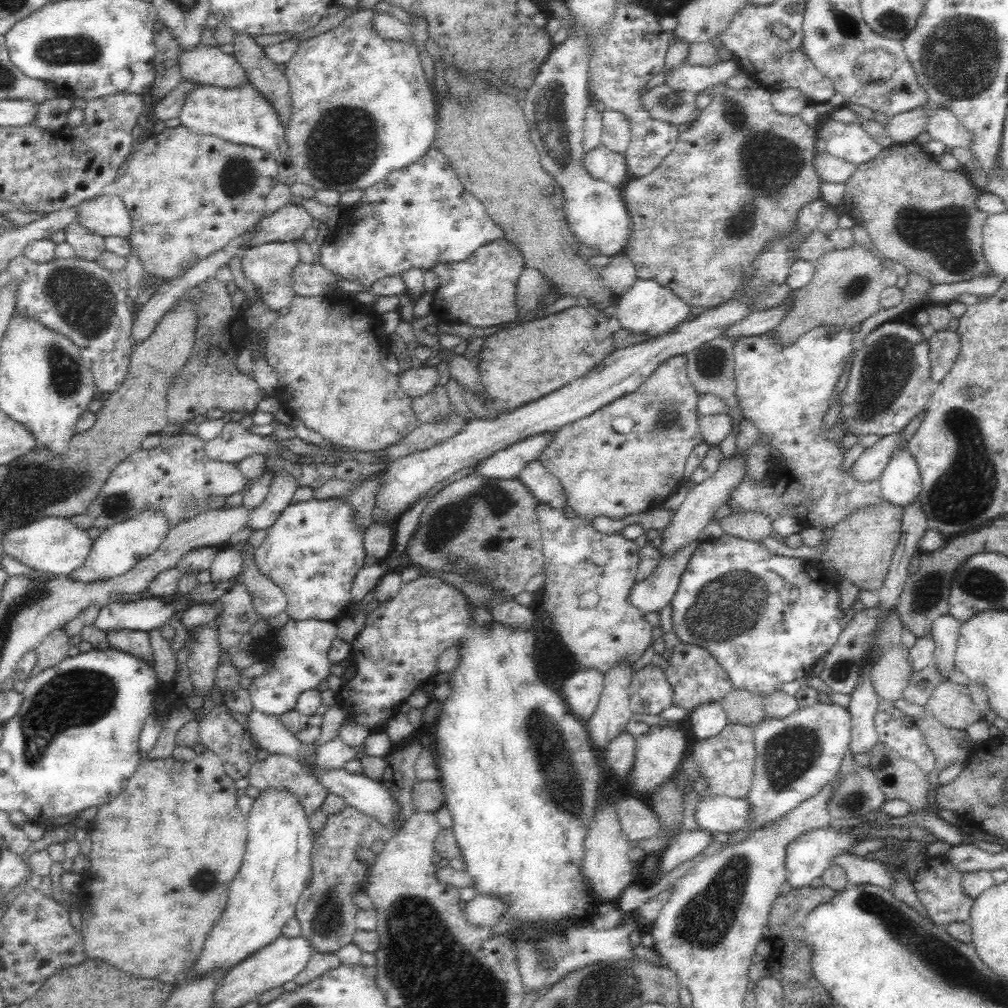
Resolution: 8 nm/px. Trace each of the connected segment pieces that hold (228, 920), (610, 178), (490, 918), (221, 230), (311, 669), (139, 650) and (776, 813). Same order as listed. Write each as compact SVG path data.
M268 787L262 789L253 798L251 809L247 814L246 831L248 840L242 866L229 888L228 902L220 918L216 920L214 928L210 930L204 944L204 950L198 958L193 970L182 977L182 980L212 972L216 968L232 968L266 946L271 940L282 934L282 927L286 921L294 916L296 904L301 892L306 888L311 876L311 848L313 831L309 824L309 814L300 803L298 795L284 787Z
M602 145L585 152L583 165L594 178L614 187L621 188L630 178L624 155L612 152Z
M478 894L463 904L463 917L470 926L489 928L501 919L504 907L503 900Z
M184 125L166 127L148 137L130 160L126 174L115 180L117 194L133 219L129 237L145 273L158 280L183 276L198 261L222 250L230 240L258 224L266 198L279 183L279 166L274 155L247 144L234 144L211 134L200 134Z
M312 618L312 620L288 620L284 628L273 628L261 640L256 641L252 652L262 661L274 662L274 668L268 674L262 674L253 679L253 684L248 689L253 708L278 717L294 711L298 698L307 690L317 689L322 680L329 676L328 651L336 636L337 628L334 621L326 622Z
M120 630L120 632L110 632L108 641L114 650L132 654L151 668L156 666L156 656L152 651L150 641L148 641L147 631Z
M818 703L812 707L799 708L787 718L766 719L752 728L756 750L755 772L746 799L750 801L754 812L751 824L743 829L747 831L757 830L762 824L780 820L782 816L798 808L804 800L816 796L823 786L837 776L851 740L850 712L836 704Z

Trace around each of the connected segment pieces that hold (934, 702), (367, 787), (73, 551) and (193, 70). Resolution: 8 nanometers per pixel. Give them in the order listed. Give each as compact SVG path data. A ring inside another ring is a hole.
M944 681L936 686L925 707L926 712L948 729L966 731L969 726L984 720L966 683Z
M312 768L313 776L330 794L341 796L347 805L362 813L370 813L381 824L394 826L397 804L387 788L377 780L361 774L351 774L344 769Z
M48 516L48 518L34 520L26 526L8 530L6 534L2 534L2 543L6 554L18 559L29 569L40 573L69 576L84 564L93 540L86 529L73 524L68 518Z
M200 44L194 50L180 50L177 66L189 81L214 88L242 88L248 84L246 70L233 54L222 52L217 46Z

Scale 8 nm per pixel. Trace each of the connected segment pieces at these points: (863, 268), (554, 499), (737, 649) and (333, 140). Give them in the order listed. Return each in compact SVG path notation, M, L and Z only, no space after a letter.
M855 243L850 248L826 252L814 264L815 274L812 281L798 291L791 291L794 308L784 318L784 322L772 330L781 336L785 348L818 325L836 325L850 329L881 309L878 300L886 287L881 278L885 267L879 254Z
M534 457L526 467L522 468L518 479L540 503L567 510L566 497L560 481L544 467L539 457Z
M724 535L721 539L714 541L703 541L693 548L690 558L680 575L679 585L671 600L673 632L682 644L699 646L709 652L720 665L721 670L727 674L732 683L733 690L747 690L752 695L762 698L781 692L788 682L808 678L812 672L814 663L822 654L826 654L837 641L839 634L845 627L845 618L838 609L838 579L828 579L824 574L816 574L812 571L810 563L804 558L778 556L772 554L761 543L736 538L732 535Z
M356 10L348 14L337 27L308 38L285 63L292 99L292 118L285 139L299 182L315 190L365 190L394 170L420 160L434 145L437 101L427 85L418 46L380 38L371 26L375 12Z

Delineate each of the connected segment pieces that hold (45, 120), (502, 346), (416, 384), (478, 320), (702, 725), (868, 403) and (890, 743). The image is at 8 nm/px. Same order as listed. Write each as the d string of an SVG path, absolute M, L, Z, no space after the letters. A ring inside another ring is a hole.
M57 95L50 100L45 100L38 106L38 118L35 125L50 133L67 126L68 114L74 108L74 103L70 97Z
M580 304L520 322L486 338L477 366L486 393L505 412L546 396L584 376L613 352L608 315Z
M429 365L411 367L400 373L402 374L397 375L400 388L410 398L430 394L438 386L440 376L438 367Z
M503 239L484 243L464 260L438 263L432 269L438 277L438 288L430 312L439 323L466 323L472 328L512 323L520 314L516 293L523 266L518 249Z
M716 701L693 708L688 714L688 722L697 739L706 739L716 736L728 724L728 718L721 704Z
M902 320L885 321L876 327L873 331L871 331L856 348L854 358L851 362L849 382L842 397L843 409L841 411L841 418L839 422L845 421L846 423L849 423L849 426L851 426L850 431L852 431L852 433L854 431L858 431L863 435L876 433L886 436L887 434L900 431L908 426L910 420L912 420L912 418L914 418L918 412L926 408L930 396L932 396L932 393L935 391L934 387L935 385L932 380L931 364L929 358L929 340L926 339L924 335L922 335L920 327L917 324L911 324Z
M880 700L877 707L875 730L879 742L914 762L924 773L930 773L935 768L935 759L920 728L914 718L902 714L893 704Z

